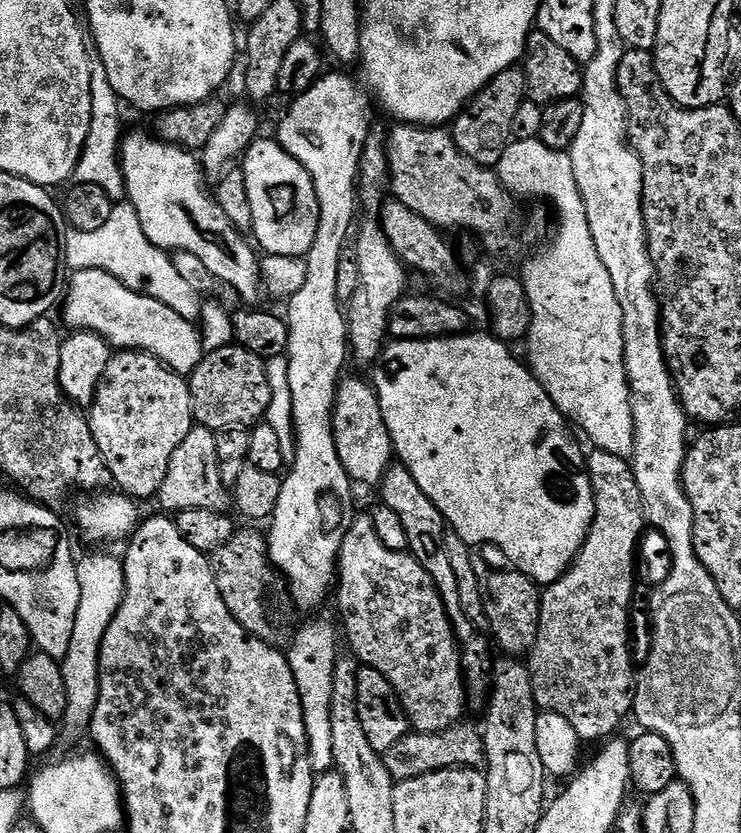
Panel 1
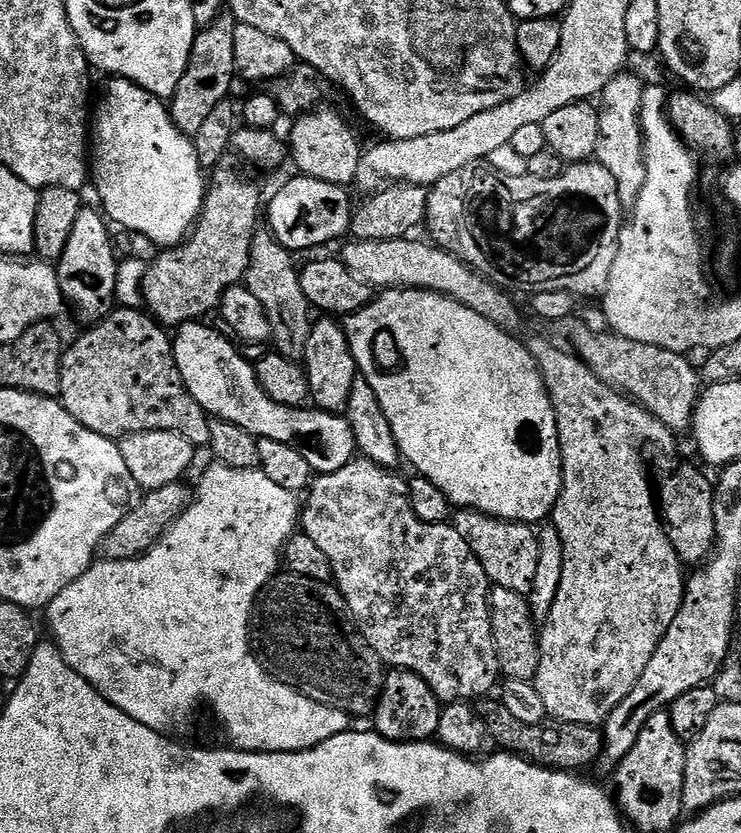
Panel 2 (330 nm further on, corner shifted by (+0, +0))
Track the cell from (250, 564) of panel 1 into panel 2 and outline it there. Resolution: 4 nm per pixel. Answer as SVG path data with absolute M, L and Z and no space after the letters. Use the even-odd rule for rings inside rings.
M277 574L256 595L252 604L251 631L254 633L252 652L275 680L298 690L314 702L322 702L322 706L347 712L349 717L373 715L376 699L384 685L386 666L364 641L364 635L356 627L339 588L314 578Z

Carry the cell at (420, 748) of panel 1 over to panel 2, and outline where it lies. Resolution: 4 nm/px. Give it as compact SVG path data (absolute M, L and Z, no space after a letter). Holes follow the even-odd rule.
M496 702L496 704L490 705L488 709L483 709L482 715L485 724L488 725L489 737L491 737L495 743L497 740L497 742L500 743L499 747L501 749L507 750L517 756L522 756L525 760L531 760L533 764L539 764L542 768L555 768L557 772L575 773L577 770L584 770L580 768L588 768L595 762L595 760L599 761L601 759L602 749L604 747L604 737L599 727L590 724L562 724L559 722L548 722L543 724L527 724L526 722L518 722L518 718L514 718L514 714L510 714L510 710L506 710L506 706L503 702Z

